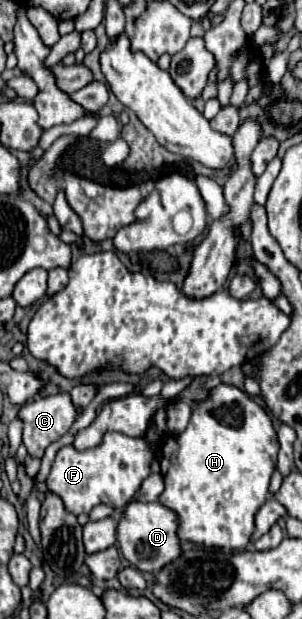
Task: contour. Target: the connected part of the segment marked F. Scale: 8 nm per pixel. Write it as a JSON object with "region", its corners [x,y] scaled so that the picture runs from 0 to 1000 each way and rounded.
{"region":[[[397,698],[351,701],[351,714],[298,727],[258,730],[238,721],[212,721],[192,727],[172,746],[172,763],[152,775],[152,788],[166,798],[192,798],[192,805],[205,805],[219,827],[252,834],[291,830],[325,814],[358,814],[377,824],[411,821],[444,805],[464,782],[490,772],[517,721],[523,714],[430,708]]]}

